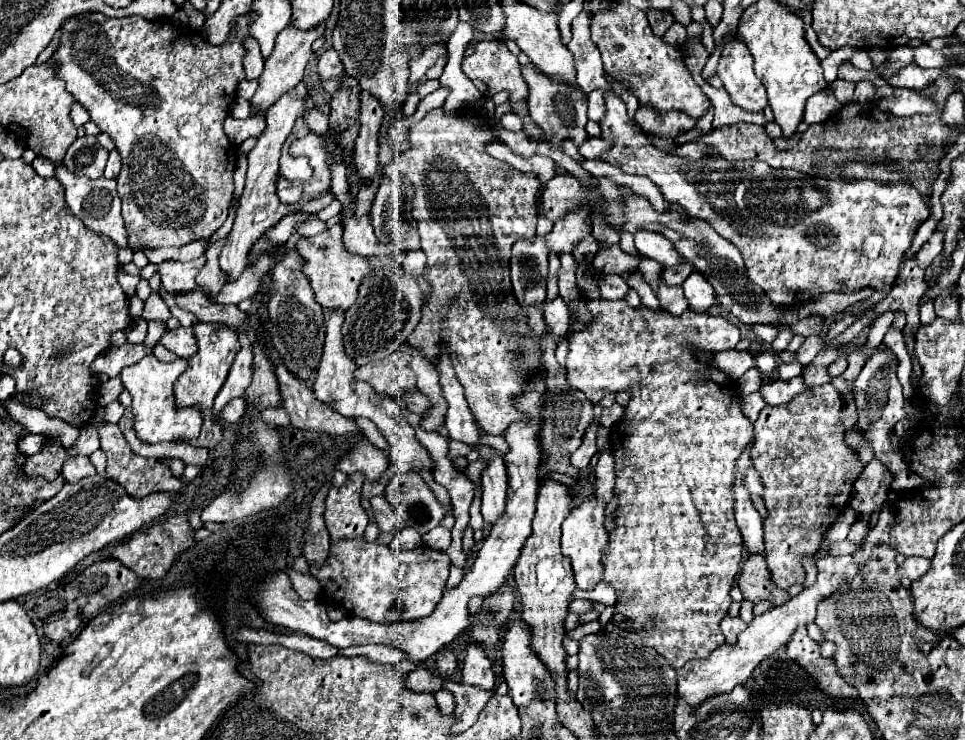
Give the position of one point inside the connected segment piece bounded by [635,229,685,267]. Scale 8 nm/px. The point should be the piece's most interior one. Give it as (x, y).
(654, 245)

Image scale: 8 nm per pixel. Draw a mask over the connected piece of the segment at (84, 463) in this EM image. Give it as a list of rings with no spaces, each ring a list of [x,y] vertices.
[[[73,457],[73,459],[65,461],[61,475],[65,477],[67,483],[75,483],[87,475],[95,475],[95,467],[89,461],[89,457]]]

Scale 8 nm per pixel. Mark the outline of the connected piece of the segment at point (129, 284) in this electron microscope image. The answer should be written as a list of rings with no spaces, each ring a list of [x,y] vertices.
[[[119,271],[119,285],[121,289],[125,291],[127,297],[133,297],[135,295],[135,289],[137,289],[137,283],[139,283],[139,277],[131,277],[131,275],[125,275],[123,271]]]

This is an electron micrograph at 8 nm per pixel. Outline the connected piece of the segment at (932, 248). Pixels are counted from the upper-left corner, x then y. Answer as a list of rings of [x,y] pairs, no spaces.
[[[933,233],[931,239],[917,251],[915,263],[921,269],[927,269],[933,263],[933,259],[939,255],[939,249],[943,249],[943,237],[939,237],[939,233]]]

